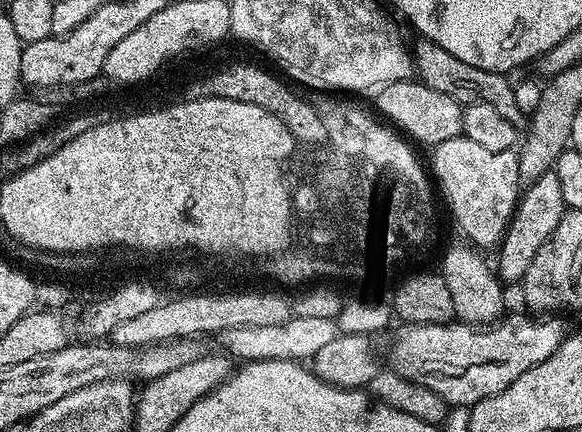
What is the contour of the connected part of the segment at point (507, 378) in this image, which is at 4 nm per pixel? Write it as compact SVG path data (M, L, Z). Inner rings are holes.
M509 313L487 328L459 320L425 326L405 325L392 346L391 369L406 376L406 380L414 380L414 384L430 388L430 392L438 392L449 407L471 408L486 396L510 388L522 372L530 372L534 364L542 364L564 342L566 329L560 319L563 317L523 313Z

